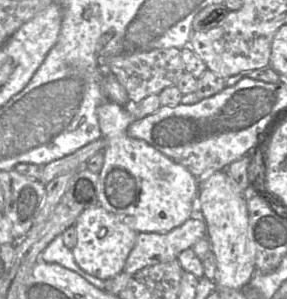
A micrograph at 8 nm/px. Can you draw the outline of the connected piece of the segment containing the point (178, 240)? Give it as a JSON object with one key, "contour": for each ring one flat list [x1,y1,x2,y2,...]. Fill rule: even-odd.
{"contour":[[190,217,182,225,166,233,140,232,128,255,123,272,134,275,145,267,171,262,179,254,207,236,203,218]]}

